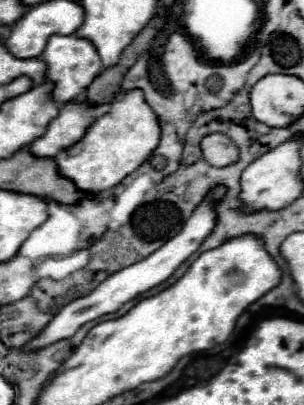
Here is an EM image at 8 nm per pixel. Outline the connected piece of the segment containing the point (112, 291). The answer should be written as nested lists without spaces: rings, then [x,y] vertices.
[[[218,187],[216,191],[212,191],[196,209],[194,213],[190,215],[190,219],[186,221],[186,225],[182,227],[182,231],[178,235],[174,235],[168,243],[164,243],[158,251],[154,251],[152,255],[148,255],[146,259],[126,267],[126,269],[120,269],[116,273],[112,273],[108,279],[104,279],[94,291],[90,291],[88,295],[84,297],[78,297],[74,301],[70,301],[68,305],[64,305],[54,317],[52,321],[40,331],[40,335],[36,335],[34,339],[30,339],[26,345],[24,345],[24,351],[38,351],[40,347],[48,347],[52,343],[58,343],[62,339],[68,339],[72,337],[84,323],[88,321],[94,321],[94,319],[100,319],[102,315],[108,315],[108,313],[114,313],[118,311],[124,303],[128,303],[130,299],[134,299],[136,295],[140,293],[146,293],[150,291],[152,287],[158,287],[162,281],[166,281],[198,247],[200,243],[204,241],[204,237],[212,231],[212,199],[220,199],[224,193],[222,187]]]

